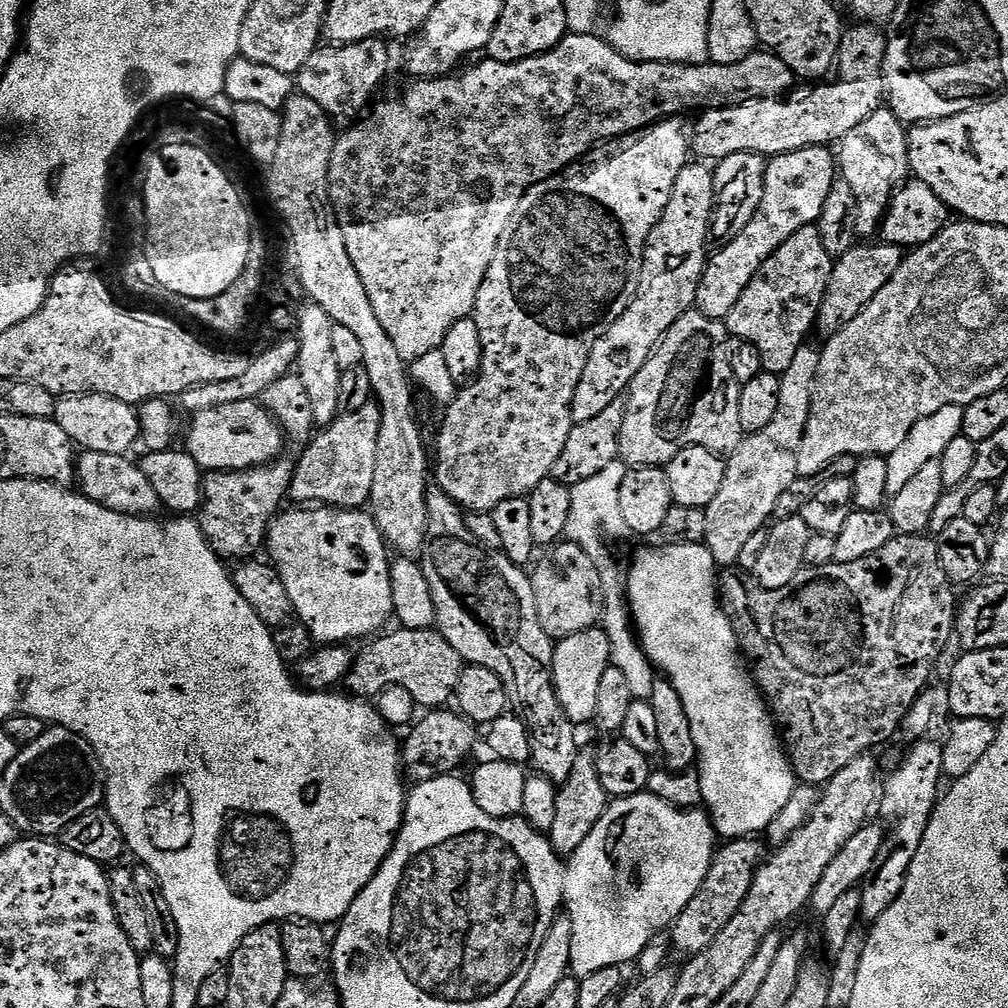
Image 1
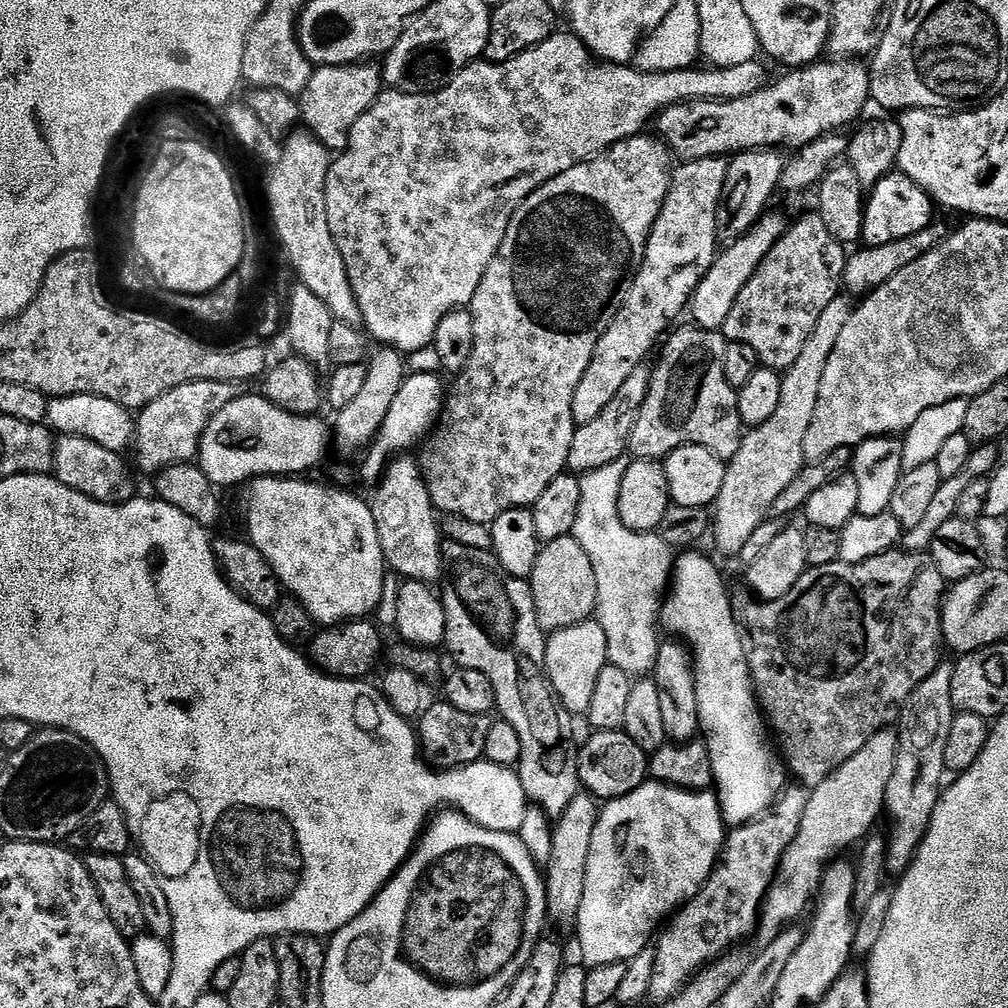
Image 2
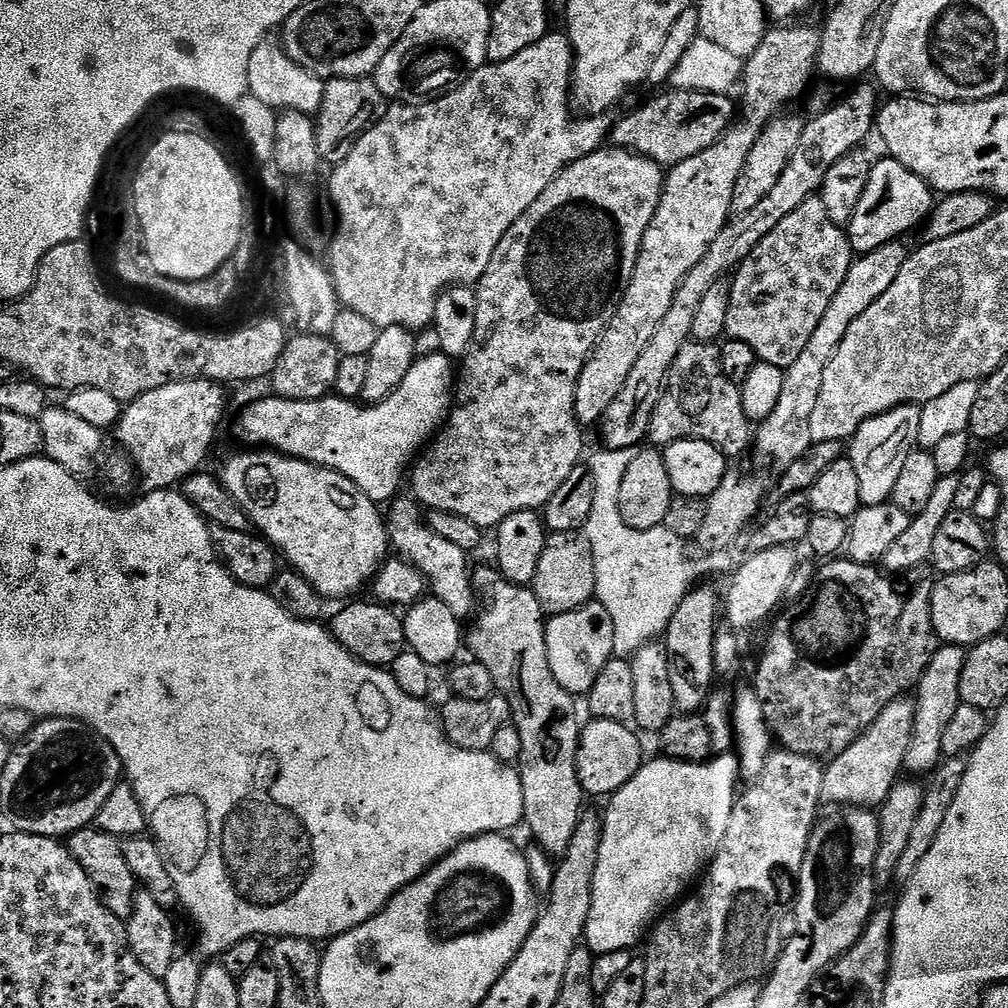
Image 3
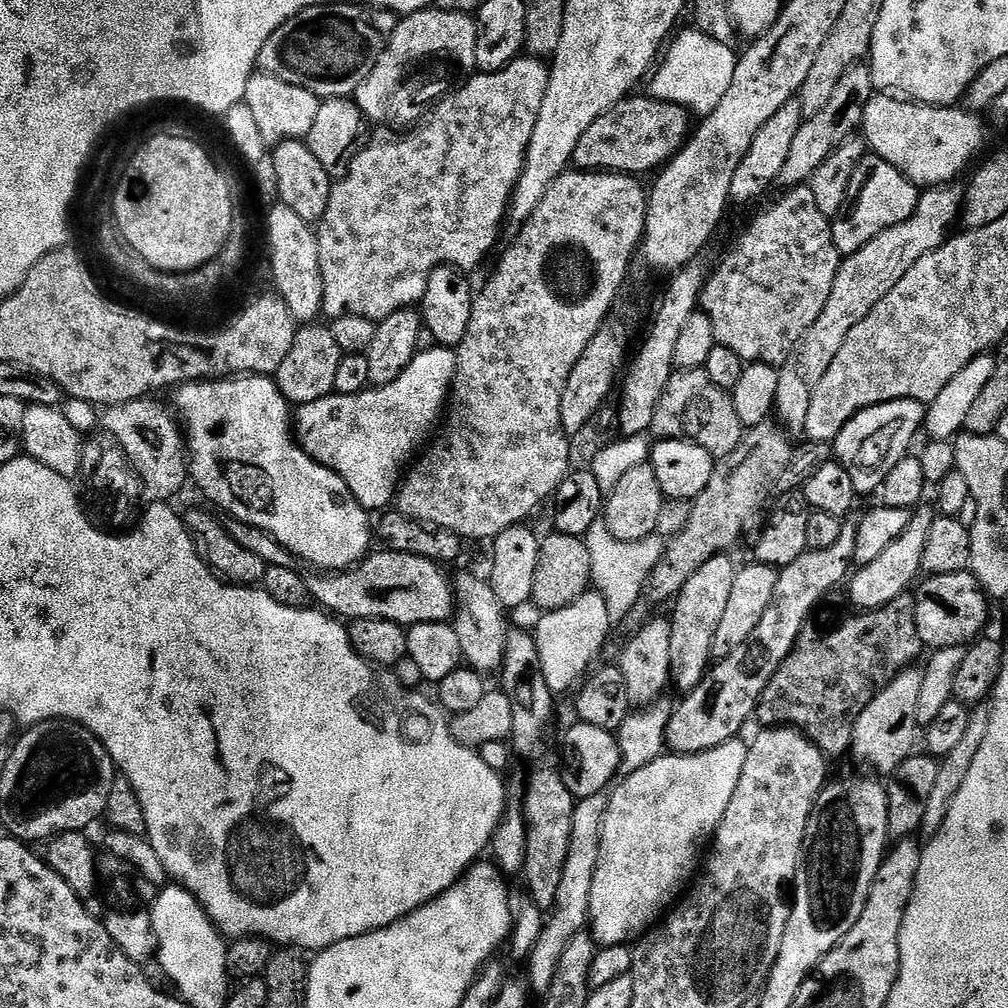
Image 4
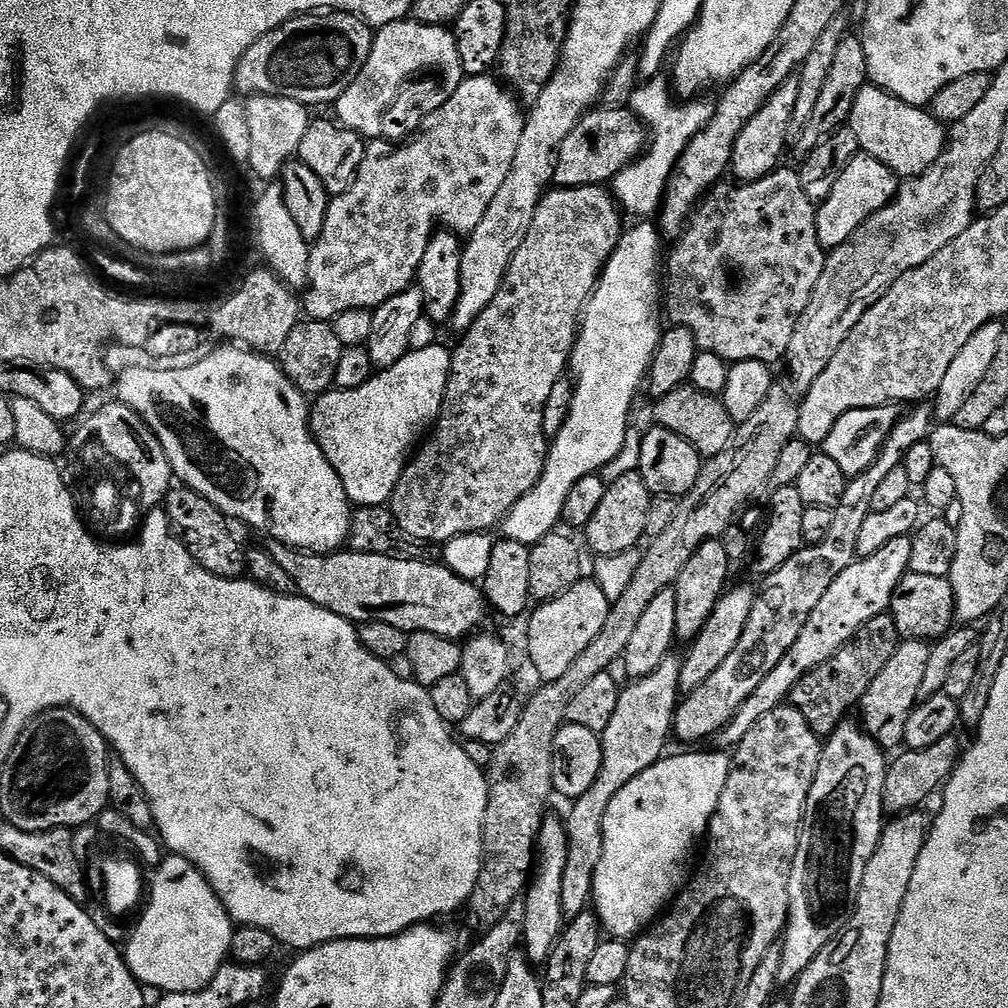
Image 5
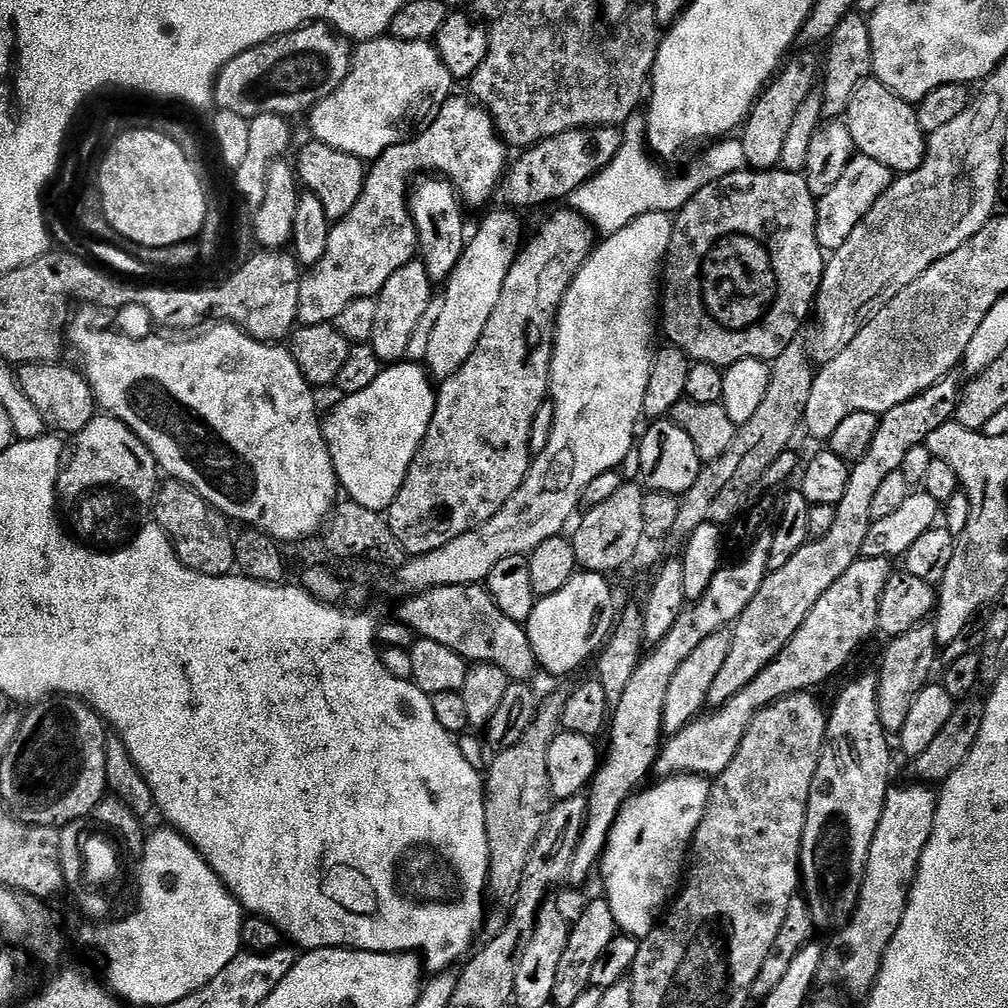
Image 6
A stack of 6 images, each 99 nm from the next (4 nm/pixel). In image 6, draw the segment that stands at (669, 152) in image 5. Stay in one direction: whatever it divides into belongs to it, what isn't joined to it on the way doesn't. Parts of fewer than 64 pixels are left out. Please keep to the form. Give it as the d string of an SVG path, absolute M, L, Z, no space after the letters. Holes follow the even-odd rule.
M641 113L631 115L630 118L624 120L622 125L622 139L620 141L620 149L618 154L614 154L614 158L607 166L596 176L592 176L584 184L578 186L572 192L570 204L577 212L581 212L592 225L597 233L604 236L613 236L618 230L622 230L630 222L634 222L634 218L638 218L642 214L650 214L651 212L667 212L675 214L683 208L686 201L691 198L694 188L701 189L708 186L710 182L726 177L727 174L743 172L747 169L748 162L744 153L744 146L740 142L740 138L736 136L727 137L725 140L713 141L709 143L707 148L688 168L687 178L694 182L693 185L688 184L668 184L668 180L664 177L664 172L659 168L659 163L652 164L654 161L653 153L647 145L647 123L644 121Z

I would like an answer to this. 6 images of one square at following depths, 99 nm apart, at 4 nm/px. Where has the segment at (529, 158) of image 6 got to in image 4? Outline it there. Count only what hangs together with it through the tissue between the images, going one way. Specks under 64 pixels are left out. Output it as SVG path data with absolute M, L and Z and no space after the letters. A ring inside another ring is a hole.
M647 94L629 95L590 122L572 154L572 164L586 172L655 173L668 163L689 139L689 113L677 104L653 100Z

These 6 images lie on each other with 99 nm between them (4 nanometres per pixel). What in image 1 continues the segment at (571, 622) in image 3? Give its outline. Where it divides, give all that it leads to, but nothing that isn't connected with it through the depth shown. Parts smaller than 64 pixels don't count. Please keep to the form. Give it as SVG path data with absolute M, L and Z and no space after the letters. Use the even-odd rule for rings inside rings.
M597 626L582 634L570 634L570 638L559 641L553 654L553 682L562 710L573 725L591 725L598 710L598 690L602 687L602 676L611 665L610 638L603 627Z

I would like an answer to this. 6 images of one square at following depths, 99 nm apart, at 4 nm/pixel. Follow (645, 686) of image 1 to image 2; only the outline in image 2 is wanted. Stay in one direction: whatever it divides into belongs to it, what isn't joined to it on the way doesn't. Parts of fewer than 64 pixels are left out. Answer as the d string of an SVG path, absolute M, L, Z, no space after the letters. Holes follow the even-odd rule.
M624 453L614 462L581 477L581 499L573 536L586 550L587 557L594 566L595 581L598 584L594 616L606 634L608 663L616 666L618 670L625 670L628 675L646 676L656 669L660 640L655 628L658 628L659 613L665 590L671 581L676 554L656 532L632 531L624 525L618 514L618 494L621 492L622 479L626 476L626 470L632 461L633 457L629 453Z

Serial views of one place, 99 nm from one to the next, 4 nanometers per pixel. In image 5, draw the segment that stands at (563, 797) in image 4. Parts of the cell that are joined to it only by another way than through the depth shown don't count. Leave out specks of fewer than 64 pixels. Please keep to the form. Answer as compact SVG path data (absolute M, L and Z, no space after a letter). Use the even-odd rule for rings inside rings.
M545 815L543 826L536 840L536 855L531 878L524 892L524 939L522 946L530 963L536 966L547 963L566 923L562 910L562 879L566 870L566 859L569 853L567 825L560 817Z

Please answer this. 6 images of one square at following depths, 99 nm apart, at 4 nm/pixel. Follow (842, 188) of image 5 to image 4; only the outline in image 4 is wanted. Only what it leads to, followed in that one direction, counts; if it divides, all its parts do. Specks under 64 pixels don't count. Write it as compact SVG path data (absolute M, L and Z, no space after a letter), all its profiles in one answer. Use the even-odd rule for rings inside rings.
M865 158L852 171L852 181L848 183L848 196L844 199L844 207L831 221L832 241L841 257L856 252L870 238L877 236L882 230L902 222L916 209L918 189L894 166L882 159Z

